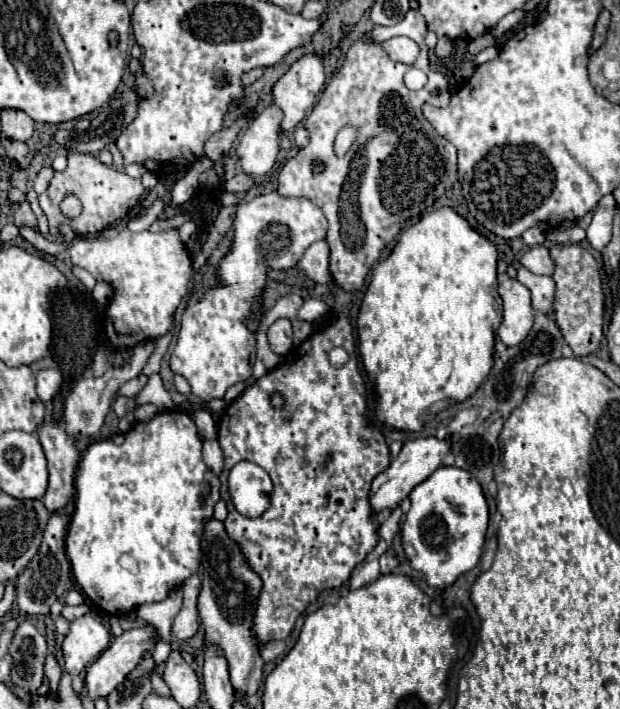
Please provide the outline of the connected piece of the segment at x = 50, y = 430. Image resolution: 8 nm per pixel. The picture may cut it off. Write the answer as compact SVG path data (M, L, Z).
M42 424L38 428L40 444L48 460L48 488L42 498L48 512L54 514L64 510L74 500L74 470L80 460L80 450L72 436L66 436L62 428L52 424Z

